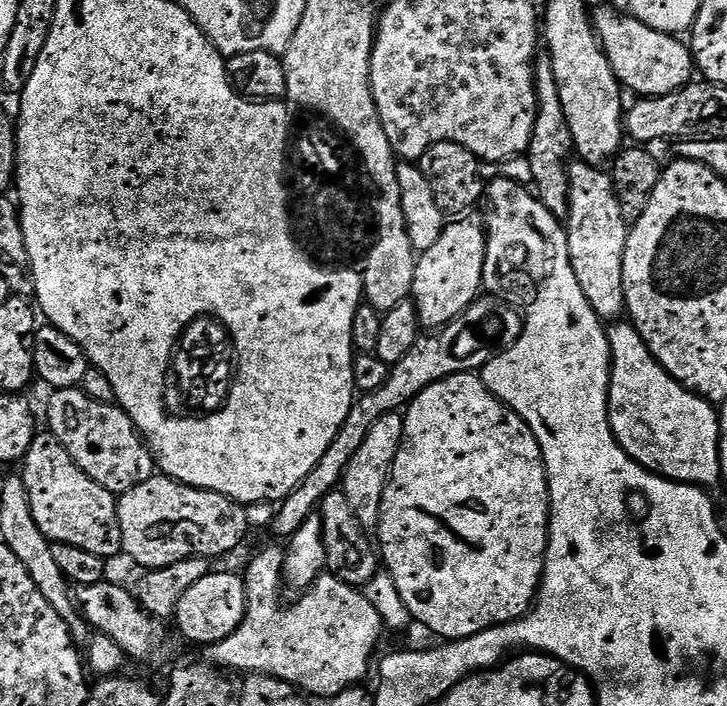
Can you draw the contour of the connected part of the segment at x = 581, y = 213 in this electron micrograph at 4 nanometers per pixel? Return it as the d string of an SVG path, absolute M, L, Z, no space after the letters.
M583 162L569 163L568 193L570 206L566 231L574 278L578 278L578 286L582 286L582 294L586 294L586 302L590 302L601 321L615 321L626 312L624 255L630 225L622 218L622 206L618 206L611 175L603 167Z

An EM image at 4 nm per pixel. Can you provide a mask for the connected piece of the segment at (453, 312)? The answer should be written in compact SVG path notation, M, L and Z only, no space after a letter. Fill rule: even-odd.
M465 214L445 223L438 242L419 253L410 297L416 307L421 329L439 330L458 318L481 295L484 287L484 263L488 253L488 233L483 215Z

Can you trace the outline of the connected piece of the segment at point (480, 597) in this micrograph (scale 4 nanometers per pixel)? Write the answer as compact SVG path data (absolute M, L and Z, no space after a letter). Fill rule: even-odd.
M459 372L453 376L448 376L445 380L434 382L426 390L422 390L422 394L418 394L407 405L406 411L403 413L404 433L400 439L400 449L396 455L396 461L392 463L392 475L388 481L388 485L384 488L384 501L380 503L380 519L378 527L380 527L380 540L378 536L378 552L382 557L382 564L387 571L392 573L394 578L394 586L398 586L398 594L402 594L402 602L406 602L408 612L412 615L413 621L418 625L425 624L434 635L440 636L445 641L464 640L468 636L478 634L482 630L492 628L495 624L508 624L512 620L518 620L531 609L536 593L540 587L540 577L544 574L544 555L548 549L548 471L544 468L544 455L538 446L538 442L534 438L534 434L530 430L530 426L521 418L517 412L512 411L508 405L503 404L501 400L496 399L484 385L483 379L479 375L471 372Z

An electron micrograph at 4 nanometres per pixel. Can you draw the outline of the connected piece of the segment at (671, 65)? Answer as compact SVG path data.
M600 8L591 13L592 27L600 37L600 47L614 70L616 79L625 89L637 92L637 97L665 96L683 88L694 76L694 61L691 47L684 44L679 35L659 32L646 26L631 14L623 16L612 8Z

